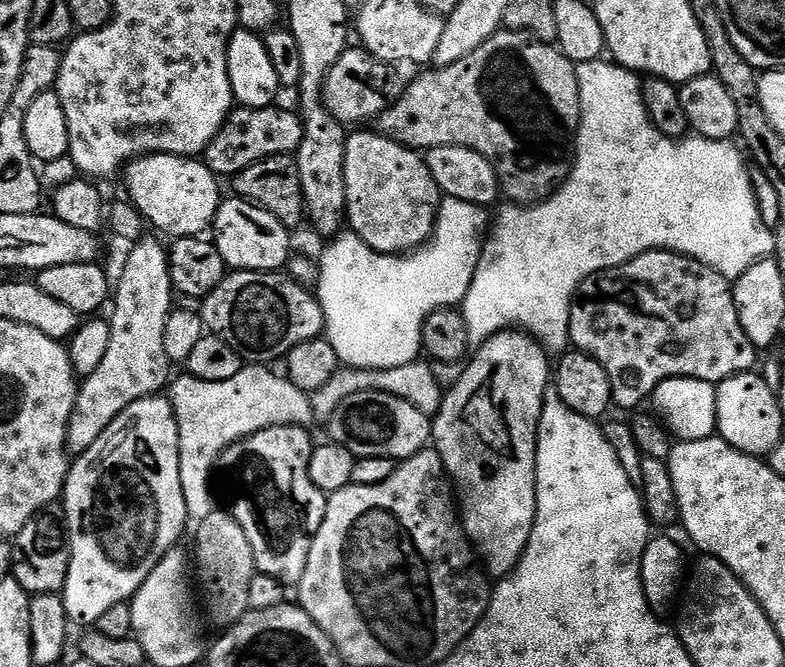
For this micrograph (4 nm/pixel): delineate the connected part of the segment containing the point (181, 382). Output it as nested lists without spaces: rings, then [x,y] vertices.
[[[245,366],[241,372],[234,374],[234,378],[226,378],[226,382],[206,382],[205,380],[199,380],[193,376],[187,374],[181,374],[180,377],[173,379],[170,384],[170,399],[172,402],[172,409],[176,415],[176,421],[178,422],[178,454],[180,455],[180,477],[182,478],[182,494],[186,498],[186,510],[188,511],[189,521],[199,522],[210,518],[210,514],[217,511],[218,504],[212,501],[212,467],[217,467],[220,455],[223,454],[232,444],[239,443],[240,440],[245,440],[246,437],[252,436],[255,432],[261,432],[267,428],[277,428],[283,424],[296,424],[298,418],[296,418],[296,399],[298,399],[298,393],[296,387],[287,380],[283,375],[275,376],[272,373],[273,369],[268,366]]]

